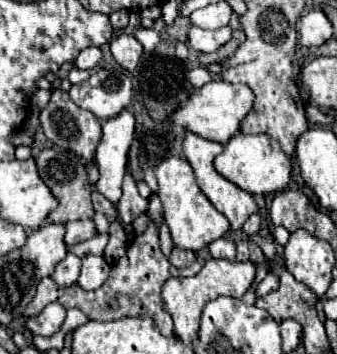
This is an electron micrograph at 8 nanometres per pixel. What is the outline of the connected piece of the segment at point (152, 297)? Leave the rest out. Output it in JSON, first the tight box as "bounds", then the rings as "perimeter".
{"bounds":[24,219,204,337],"perimeter":[[[148,219],[148,227],[144,233],[136,235],[124,257],[120,257],[112,269],[110,269],[110,277],[108,281],[96,289],[96,291],[84,291],[80,285],[72,285],[72,287],[66,287],[66,289],[60,289],[50,277],[44,277],[40,283],[38,283],[38,291],[34,295],[34,299],[30,301],[30,305],[24,309],[24,317],[34,317],[38,315],[48,303],[56,301],[60,305],[64,305],[66,309],[70,307],[76,307],[80,309],[88,319],[94,319],[94,321],[112,321],[112,319],[120,319],[120,317],[138,317],[138,315],[148,315],[156,321],[156,325],[160,327],[160,333],[166,335],[166,337],[172,337],[174,335],[174,325],[172,325],[172,317],[166,313],[164,305],[162,305],[162,285],[172,277],[172,275],[196,275],[204,265],[204,259],[202,257],[196,257],[196,261],[186,267],[186,269],[178,269],[174,267],[166,257],[164,253],[160,251],[160,239],[158,239],[158,225]]]}

